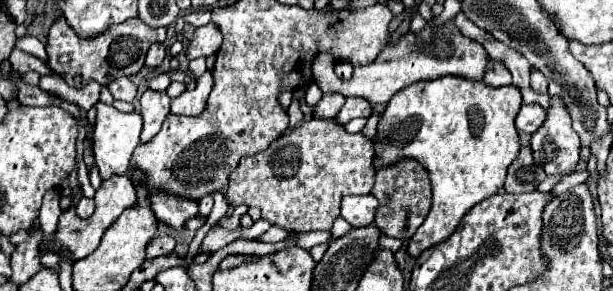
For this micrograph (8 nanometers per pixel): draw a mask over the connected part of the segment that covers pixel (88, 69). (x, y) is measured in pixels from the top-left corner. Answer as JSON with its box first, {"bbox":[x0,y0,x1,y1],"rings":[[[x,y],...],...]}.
{"bbox":[46,18,166,88],"rings":[[[60,18],[50,28],[46,52],[50,58],[50,68],[56,74],[60,74],[68,82],[68,86],[82,88],[90,80],[96,80],[98,84],[106,86],[108,82],[120,78],[120,76],[138,74],[144,66],[144,56],[146,56],[148,48],[156,42],[164,42],[164,38],[166,38],[166,28],[150,28],[144,22],[140,22],[138,18],[132,18],[124,24],[112,24],[98,38],[86,40],[86,38],[76,36],[76,32],[72,28],[68,28],[64,18]]]}

